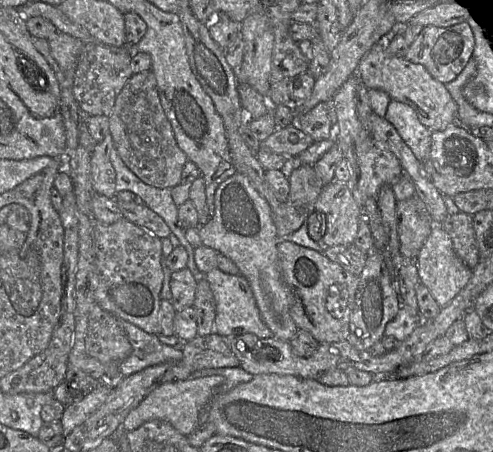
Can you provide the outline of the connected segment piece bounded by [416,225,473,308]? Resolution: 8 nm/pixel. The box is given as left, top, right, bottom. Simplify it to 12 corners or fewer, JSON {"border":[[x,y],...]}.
{"border":[[434,225],[416,258],[420,283],[443,308],[473,269]]}

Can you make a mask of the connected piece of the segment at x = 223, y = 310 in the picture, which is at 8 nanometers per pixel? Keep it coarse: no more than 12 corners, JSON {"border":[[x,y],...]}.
{"border":[[217,267],[214,333],[271,338],[249,282]]}

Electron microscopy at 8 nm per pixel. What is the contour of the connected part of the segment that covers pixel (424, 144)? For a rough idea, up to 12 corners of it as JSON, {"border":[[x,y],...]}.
{"border":[[391,100],[385,118],[418,160],[430,159],[434,131],[414,108]]}

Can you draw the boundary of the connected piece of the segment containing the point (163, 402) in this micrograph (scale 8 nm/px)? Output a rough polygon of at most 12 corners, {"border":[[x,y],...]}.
{"border":[[212,375],[162,384],[127,415],[129,432],[163,420],[188,436],[223,382]]}

